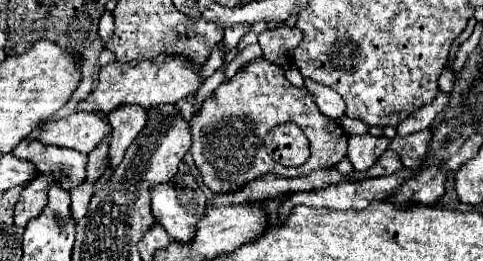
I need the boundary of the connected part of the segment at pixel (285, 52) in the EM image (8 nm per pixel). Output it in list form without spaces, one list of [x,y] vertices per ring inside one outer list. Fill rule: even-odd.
[[[281,27],[281,29],[265,29],[259,35],[259,45],[263,51],[263,59],[269,59],[271,63],[285,67],[291,63],[291,53],[297,49],[299,41],[303,39],[301,31],[297,27]]]

